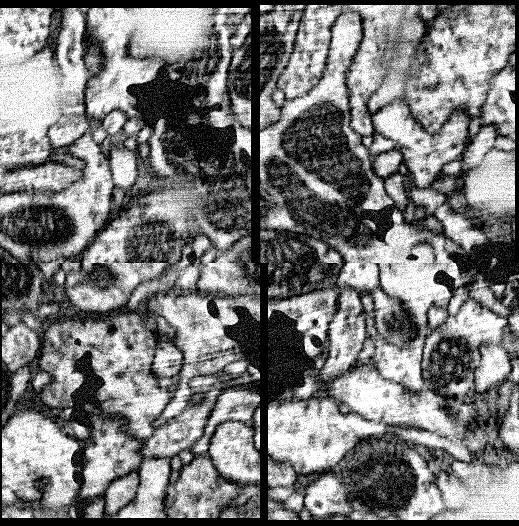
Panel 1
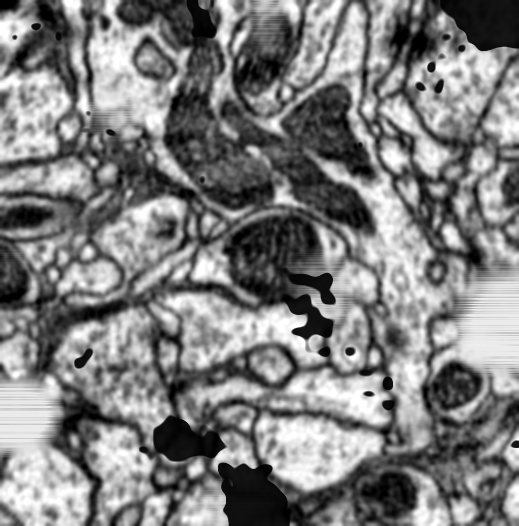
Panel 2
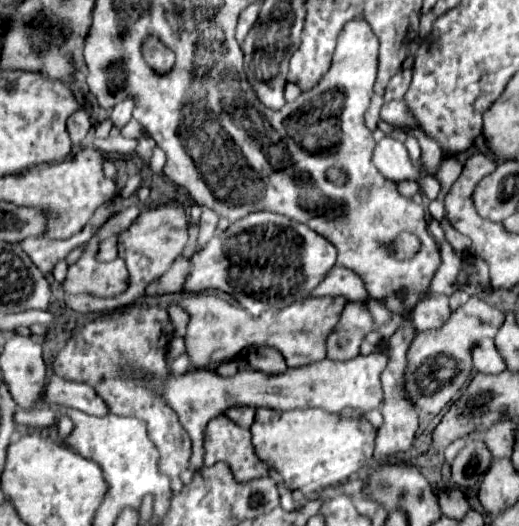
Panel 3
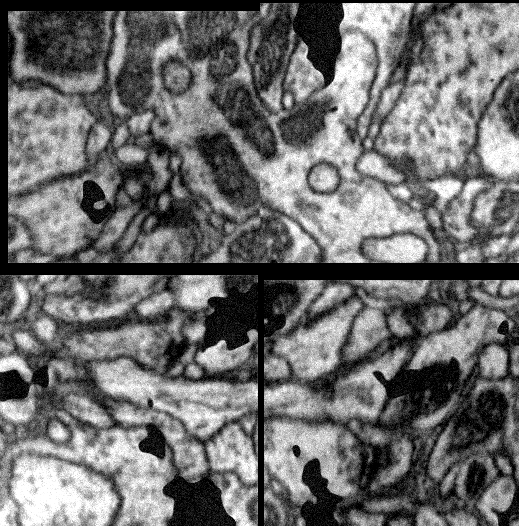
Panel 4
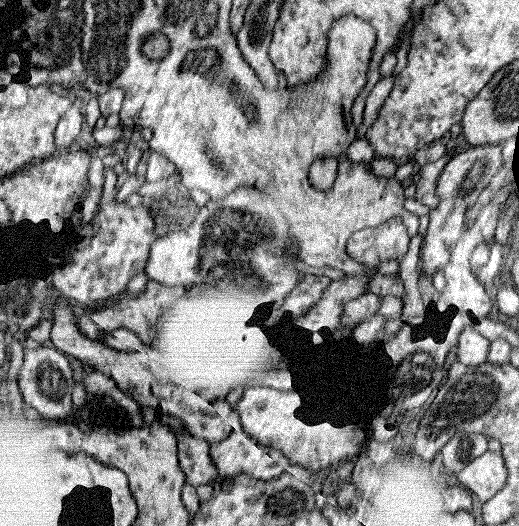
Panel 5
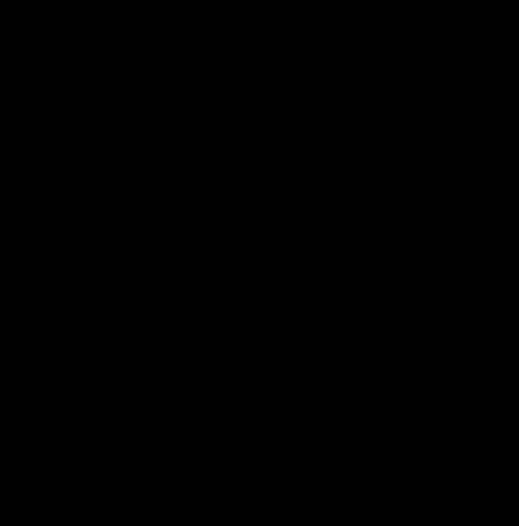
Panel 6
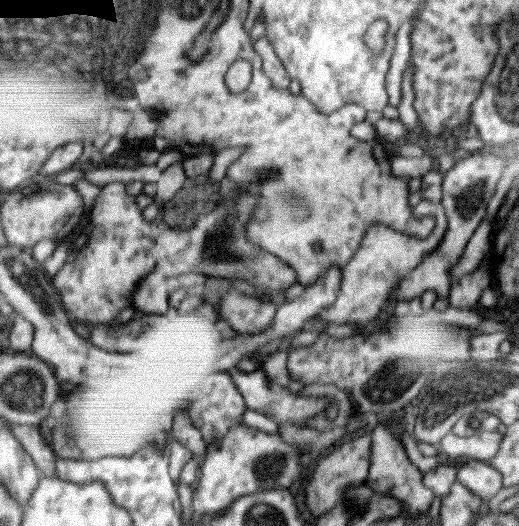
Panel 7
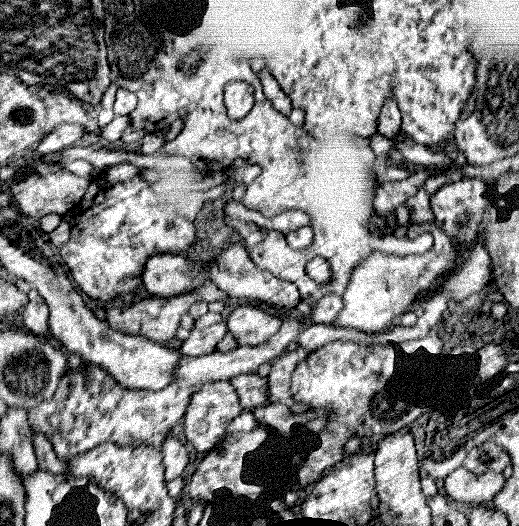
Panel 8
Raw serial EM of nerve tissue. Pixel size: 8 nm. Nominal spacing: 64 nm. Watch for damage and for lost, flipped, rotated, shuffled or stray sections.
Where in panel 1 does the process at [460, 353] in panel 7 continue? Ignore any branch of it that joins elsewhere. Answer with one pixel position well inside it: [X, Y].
[496, 362]

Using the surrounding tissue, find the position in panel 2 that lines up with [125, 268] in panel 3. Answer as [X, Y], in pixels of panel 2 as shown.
[115, 264]

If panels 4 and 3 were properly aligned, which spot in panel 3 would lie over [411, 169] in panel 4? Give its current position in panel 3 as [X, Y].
[417, 158]

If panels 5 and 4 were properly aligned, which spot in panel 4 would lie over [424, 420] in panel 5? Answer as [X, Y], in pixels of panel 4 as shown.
[435, 445]

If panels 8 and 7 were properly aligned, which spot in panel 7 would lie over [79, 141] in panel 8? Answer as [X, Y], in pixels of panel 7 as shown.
[75, 161]

